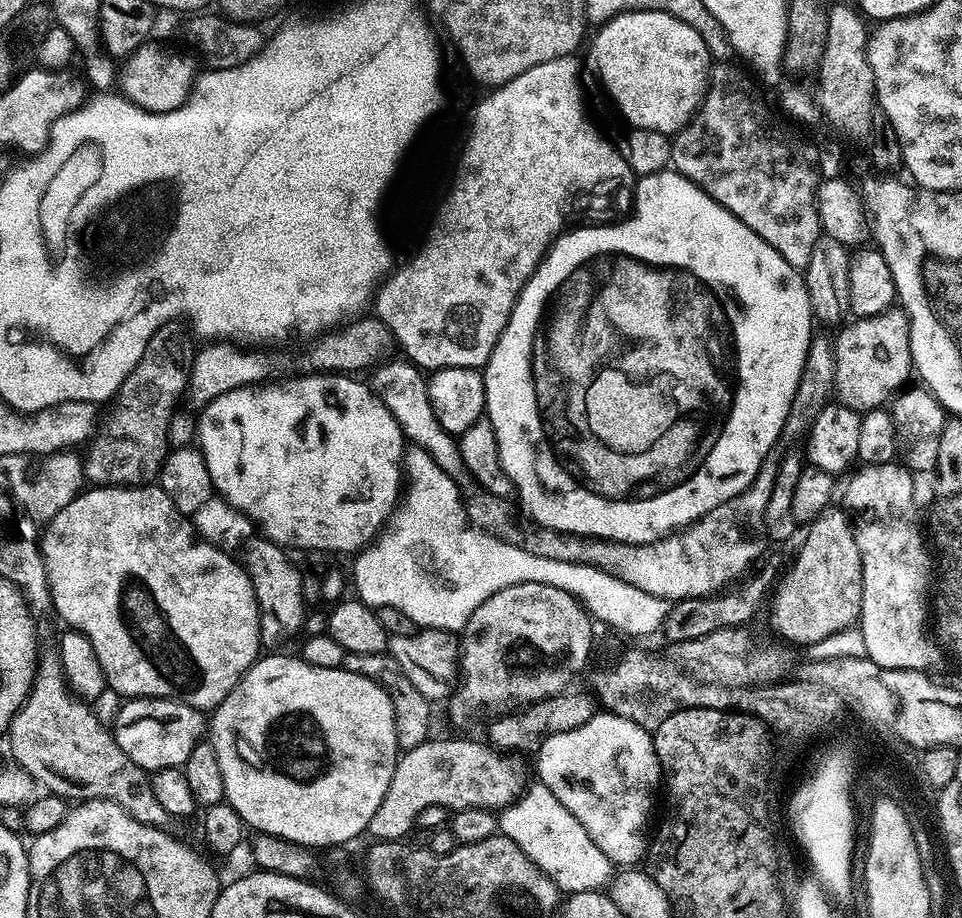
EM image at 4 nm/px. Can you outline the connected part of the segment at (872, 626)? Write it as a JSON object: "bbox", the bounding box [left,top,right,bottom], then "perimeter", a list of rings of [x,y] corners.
{"bbox":[842,462,932,671],"perimeter":[[[900,462],[864,464],[857,467],[848,478],[842,504],[850,513],[852,533],[858,542],[858,554],[862,558],[862,606],[858,629],[865,638],[865,656],[884,669],[923,671],[932,660],[932,648],[928,645],[927,634],[924,633],[924,619],[927,621],[930,616],[929,545],[926,543],[925,533],[924,536],[920,533],[920,524],[916,521],[918,507],[914,502],[913,473]]]}

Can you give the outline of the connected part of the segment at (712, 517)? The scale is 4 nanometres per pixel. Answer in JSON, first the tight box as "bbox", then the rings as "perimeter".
{"bbox":[518,450,782,602],"perimeter":[[[776,450],[768,453],[754,482],[750,482],[742,494],[722,502],[722,506],[714,506],[714,510],[687,528],[662,536],[649,544],[581,538],[535,522],[524,522],[518,543],[535,556],[555,558],[558,562],[589,564],[606,574],[614,574],[614,578],[622,578],[622,582],[630,582],[630,586],[638,586],[638,590],[646,590],[646,594],[661,596],[669,602],[699,596],[708,598],[723,593],[729,586],[735,585],[735,580],[763,554],[764,547],[769,547],[770,541],[764,535],[764,507],[766,502],[770,502],[770,490],[774,490],[774,478],[782,463],[778,453]]]}

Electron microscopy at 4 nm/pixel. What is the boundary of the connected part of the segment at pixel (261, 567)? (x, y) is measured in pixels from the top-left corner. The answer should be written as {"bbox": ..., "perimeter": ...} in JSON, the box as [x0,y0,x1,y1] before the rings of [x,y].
{"bbox":[242,538,304,632],"perimeter":[[[253,538],[243,545],[244,556],[242,563],[244,571],[248,573],[250,582],[256,591],[256,601],[260,603],[260,610],[265,621],[277,624],[284,632],[296,632],[304,624],[304,580],[298,569],[292,565],[289,553],[281,545],[268,538]]]}

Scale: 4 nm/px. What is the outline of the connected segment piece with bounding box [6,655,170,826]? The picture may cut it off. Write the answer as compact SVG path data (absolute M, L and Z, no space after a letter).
M55 655L39 661L36 681L6 735L16 764L28 772L37 785L45 784L51 795L63 796L68 802L109 800L120 804L130 818L143 824L164 826L169 823L166 810L162 810L158 798L154 798L149 773L122 754L115 735L98 722L85 701L74 695Z

